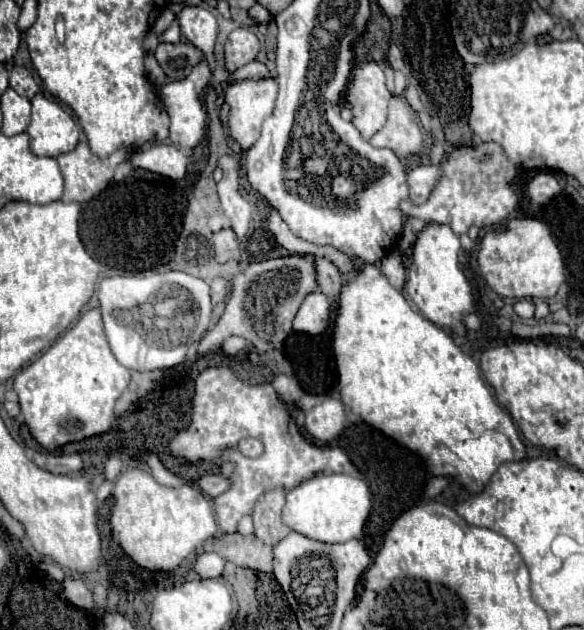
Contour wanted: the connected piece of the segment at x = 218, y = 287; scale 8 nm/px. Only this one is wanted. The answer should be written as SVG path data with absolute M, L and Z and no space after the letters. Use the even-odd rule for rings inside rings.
M217 278L213 284L211 284L211 290L213 290L213 304L219 304L227 298L227 282L223 278Z

